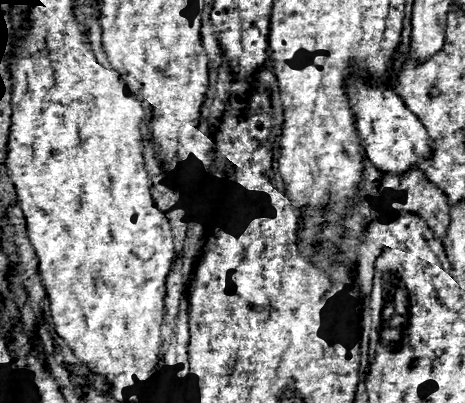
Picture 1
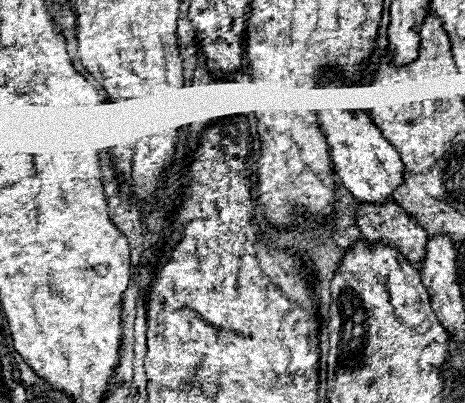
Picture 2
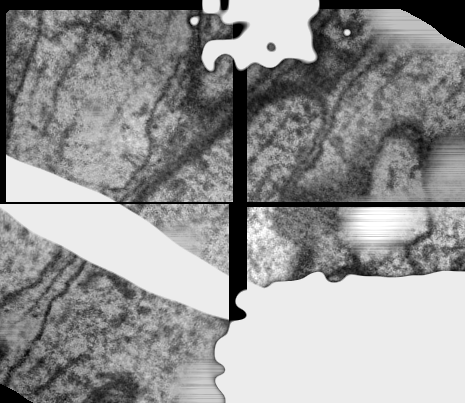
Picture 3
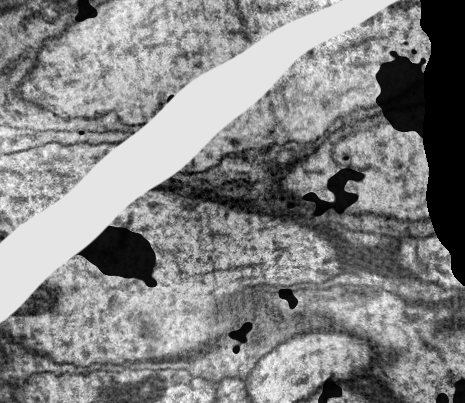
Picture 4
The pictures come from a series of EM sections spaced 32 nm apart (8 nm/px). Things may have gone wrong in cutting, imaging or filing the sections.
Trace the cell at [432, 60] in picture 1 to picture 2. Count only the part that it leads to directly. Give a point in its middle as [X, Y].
[451, 179]

